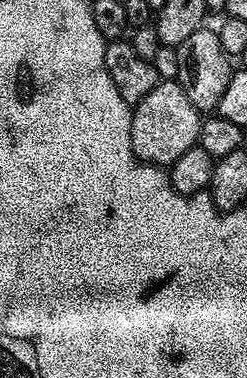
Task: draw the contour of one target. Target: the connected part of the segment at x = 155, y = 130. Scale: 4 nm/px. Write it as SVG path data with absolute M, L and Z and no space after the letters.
M159 80L156 88L152 88L152 92L148 92L148 96L144 96L144 100L140 100L140 104L133 107L130 115L130 139L134 157L148 166L169 168L173 162L180 160L180 156L184 156L184 152L188 152L188 148L198 144L202 119L203 115L192 104L192 100L188 100L188 92L184 92L177 80Z

